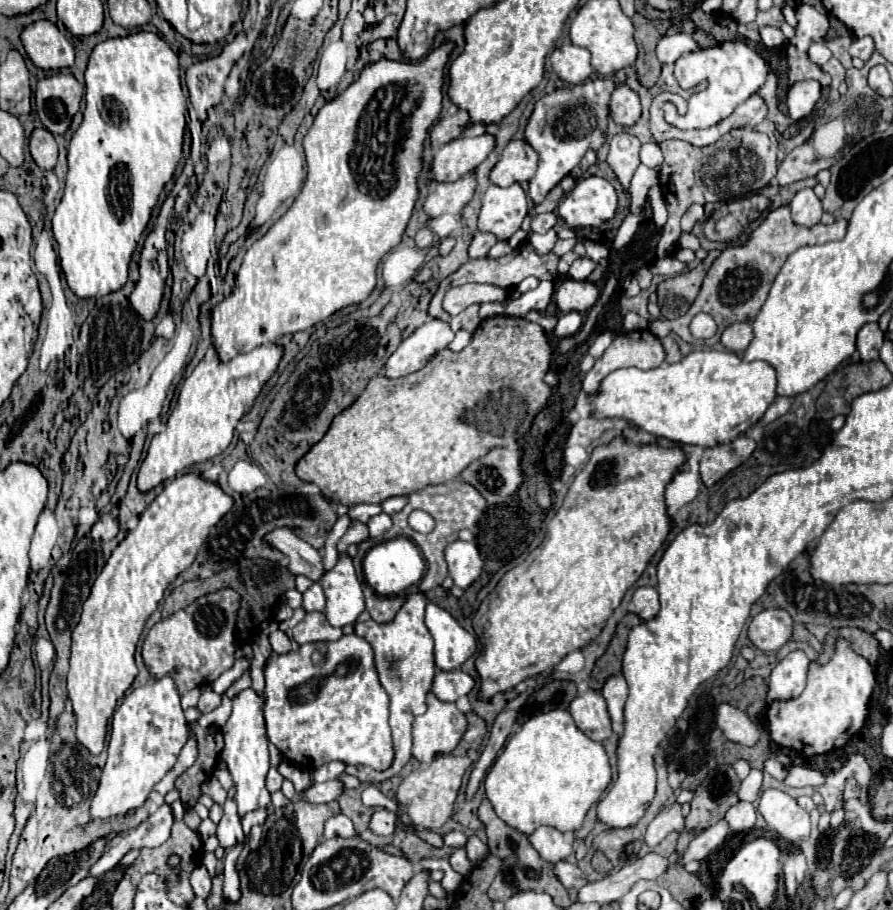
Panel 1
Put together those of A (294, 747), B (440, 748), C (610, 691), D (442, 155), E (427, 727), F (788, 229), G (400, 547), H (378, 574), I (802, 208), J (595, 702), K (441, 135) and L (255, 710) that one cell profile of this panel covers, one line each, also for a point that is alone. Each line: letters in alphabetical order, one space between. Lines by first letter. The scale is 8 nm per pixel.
A
B E
C
D
F
G H
I
J
K
L

